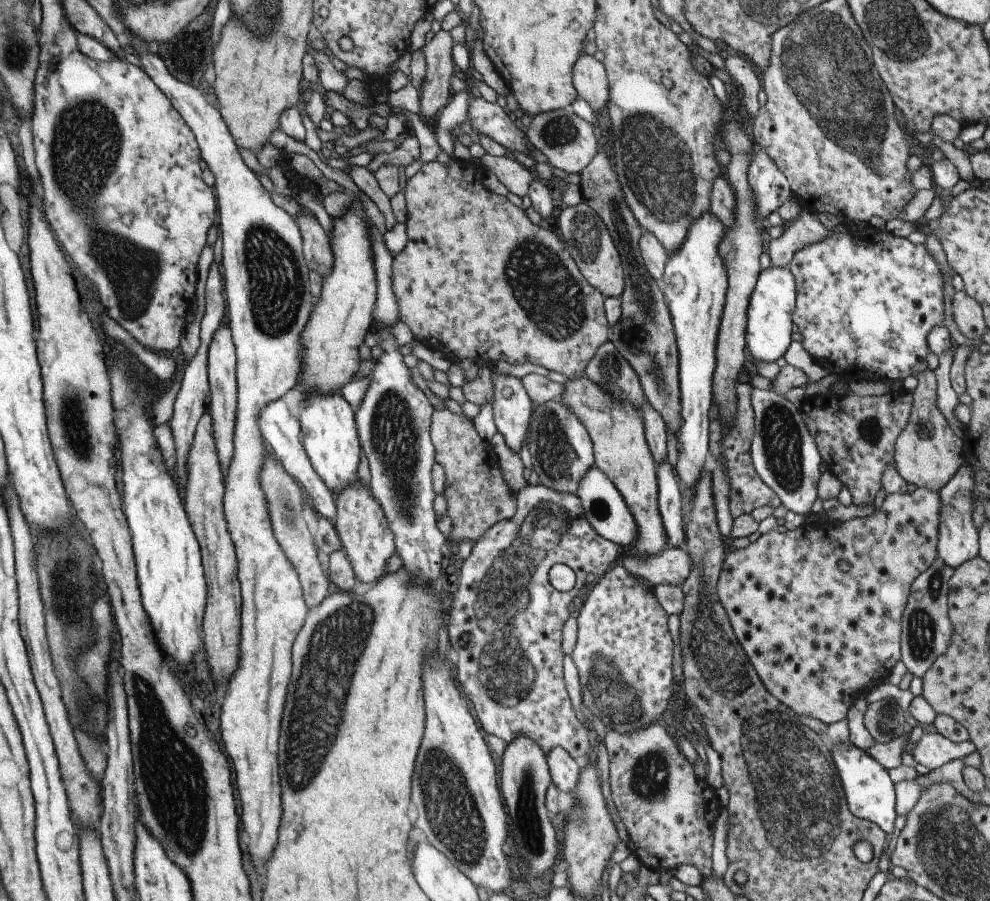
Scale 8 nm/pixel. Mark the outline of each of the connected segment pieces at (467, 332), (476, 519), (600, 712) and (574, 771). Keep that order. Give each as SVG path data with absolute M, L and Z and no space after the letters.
M452 159L448 166L435 160L422 163L420 169L406 181L404 196L407 208L405 223L408 242L406 242L406 248L395 256L392 262L392 292L398 303L398 320L410 328L416 341L440 350L445 358L449 358L452 362L466 358L477 362L479 367L487 366L494 360L508 362L508 364L529 362L538 364L550 372L558 372L558 375L563 374L567 378L578 372L584 372L588 362L594 358L596 350L609 339L610 326L605 313L605 298L584 278L557 232L533 224L526 216L525 210L516 207L505 196L497 195L485 188L482 182L486 169L473 159L468 161Z
M434 409L430 436L436 450L436 463L444 468L446 476L442 493L448 502L446 514L452 520L449 544L457 547L457 543L462 540L472 540L475 543L492 526L514 516L517 495L504 482L493 446L478 436L470 418L448 409Z
M615 566L601 576L597 580L597 584L590 590L588 598L582 604L582 610L578 612L577 616L577 643L571 653L572 660L576 664L576 668L579 673L580 688L582 694L582 706L588 708L595 718L600 719L608 729L615 728L620 734L632 734L636 730L642 730L650 724L656 724L658 720L664 716L666 712L666 706L668 706L668 700L672 695L672 686L674 685L673 675L672 675L672 652L674 650L674 640L670 635L670 630L668 629L668 614L665 612L664 608L660 606L656 594L654 594L652 588L644 585L641 579L638 580L634 578L630 572L624 568L624 566Z
M556 746L548 752L547 763L551 774L551 782L562 792L572 793L578 786L581 773L581 761L572 758L564 748Z

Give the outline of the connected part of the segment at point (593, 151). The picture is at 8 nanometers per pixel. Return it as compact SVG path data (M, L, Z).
M572 105L550 112L540 112L538 116L533 117L525 132L530 143L548 158L551 166L560 168L568 174L581 173L598 154L594 127L590 122L577 116Z

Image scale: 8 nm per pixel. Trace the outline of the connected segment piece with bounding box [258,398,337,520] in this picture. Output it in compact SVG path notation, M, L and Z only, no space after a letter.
M278 398L278 400L274 400L262 408L262 412L258 416L258 428L260 428L262 438L272 446L275 456L280 460L286 472L301 485L307 495L306 498L312 499L314 510L327 519L334 520L337 517L335 496L330 492L330 488L324 484L324 480L316 474L316 470L312 468L312 463L303 445L301 424L292 416L282 398Z

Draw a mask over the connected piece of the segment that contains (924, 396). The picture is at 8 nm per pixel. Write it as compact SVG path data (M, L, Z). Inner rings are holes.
M928 369L920 372L918 386L912 391L913 405L910 420L895 444L895 469L898 474L916 488L930 488L939 492L952 480L952 477L965 463L964 444L958 438L946 417L937 406L937 378L935 371Z

